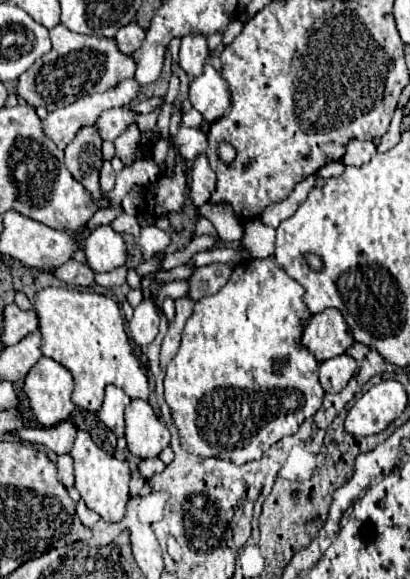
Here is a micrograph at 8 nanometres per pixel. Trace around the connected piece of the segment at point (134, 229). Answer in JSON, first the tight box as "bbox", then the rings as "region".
{"bbox":[112,214,140,236],"region":[[[120,214],[120,216],[112,222],[112,228],[118,230],[118,232],[130,232],[130,234],[134,234],[134,236],[138,236],[138,232],[140,232],[138,222],[136,222],[134,218],[126,216],[126,214]]]}

